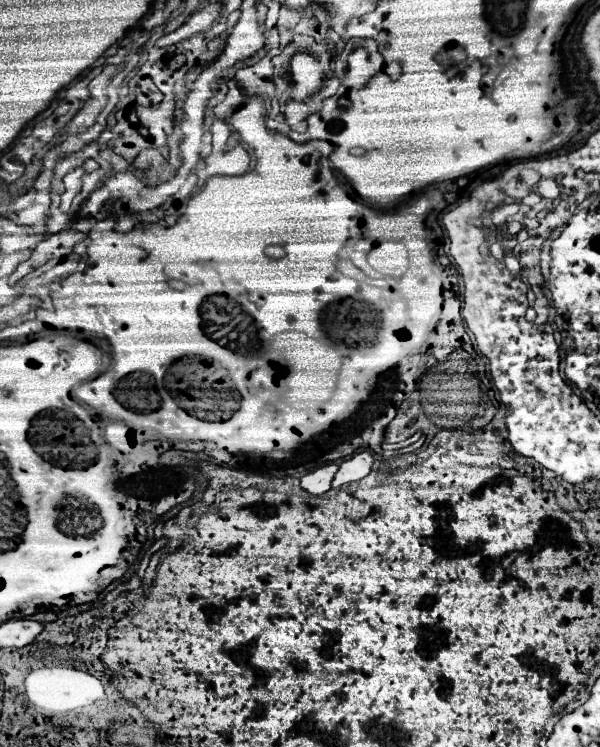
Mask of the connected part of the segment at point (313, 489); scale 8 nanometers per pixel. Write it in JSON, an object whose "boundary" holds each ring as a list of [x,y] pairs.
{"boundary":[[[326,463],[326,465],[306,473],[300,479],[300,485],[302,485],[302,489],[310,491],[312,495],[322,495],[322,493],[326,493],[330,489],[330,481],[332,481],[336,471],[338,471],[336,463]]]}

